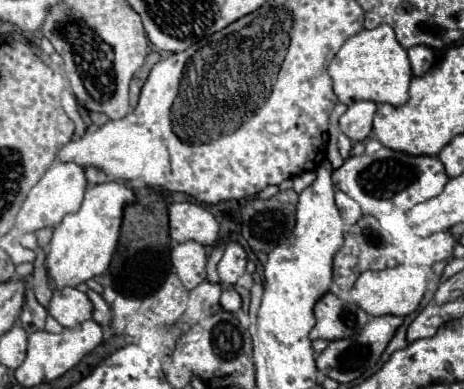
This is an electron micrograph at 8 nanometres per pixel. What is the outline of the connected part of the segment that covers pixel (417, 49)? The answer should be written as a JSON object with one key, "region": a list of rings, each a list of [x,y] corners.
{"region":[[[414,46],[414,48],[408,48],[408,58],[412,62],[414,76],[422,76],[430,70],[434,62],[434,52],[432,48],[426,48],[426,46]]]}

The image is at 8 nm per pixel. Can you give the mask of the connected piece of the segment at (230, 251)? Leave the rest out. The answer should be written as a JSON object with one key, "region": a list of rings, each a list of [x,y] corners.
{"region":[[[230,242],[218,264],[218,274],[222,284],[234,286],[236,280],[246,272],[246,262],[248,262],[246,250],[238,242]]]}

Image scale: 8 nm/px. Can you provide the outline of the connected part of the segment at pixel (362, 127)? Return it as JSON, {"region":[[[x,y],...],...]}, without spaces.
{"region":[[[360,100],[348,106],[340,118],[340,130],[352,140],[362,142],[372,132],[372,118],[376,114],[376,104],[372,100]]]}

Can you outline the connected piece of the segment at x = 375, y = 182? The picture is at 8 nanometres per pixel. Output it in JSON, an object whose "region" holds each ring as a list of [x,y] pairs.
{"region":[[[368,140],[366,142],[366,152],[362,156],[350,156],[340,170],[332,172],[334,186],[342,192],[346,192],[350,198],[358,200],[364,210],[370,210],[370,202],[376,202],[374,210],[380,210],[380,202],[384,202],[388,208],[400,208],[400,210],[410,210],[412,206],[426,202],[434,196],[438,196],[444,186],[448,184],[448,176],[444,170],[444,164],[436,156],[410,156],[404,152],[390,150],[382,146],[378,140]]]}

